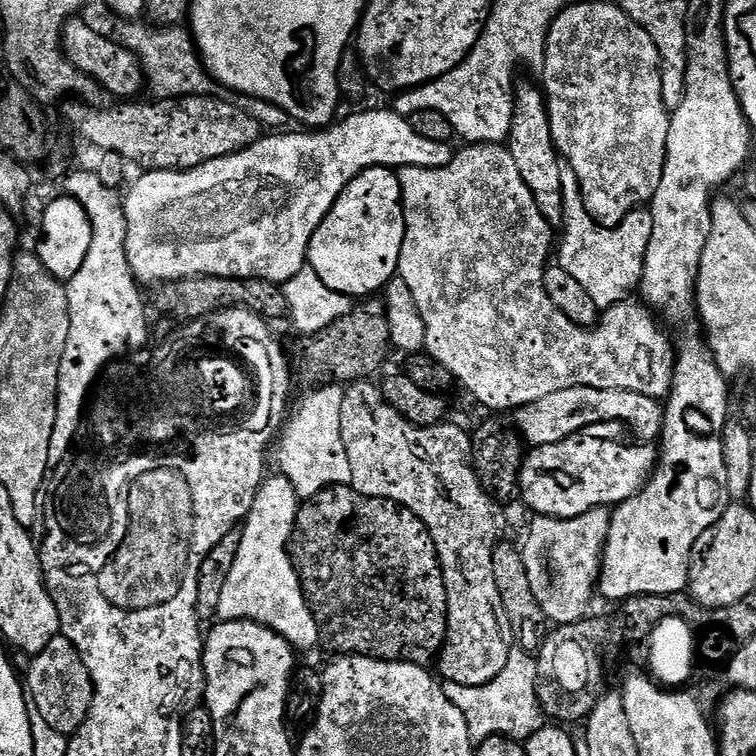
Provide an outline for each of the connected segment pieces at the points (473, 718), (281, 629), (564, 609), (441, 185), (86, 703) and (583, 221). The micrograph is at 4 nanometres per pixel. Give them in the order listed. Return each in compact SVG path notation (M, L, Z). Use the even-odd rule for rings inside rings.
M513 650L506 662L506 666L502 670L502 674L498 674L498 678L494 678L488 684L483 684L482 686L444 684L444 692L450 698L450 702L454 702L454 706L458 706L458 710L462 710L462 714L466 718L473 745L479 746L491 736L504 736L524 742L529 736L534 735L536 731L545 726L546 717L544 709L540 706L538 683L536 684L536 679L540 676L539 670L541 671L538 667L537 657L531 651Z
M269 475L260 485L254 506L240 532L238 558L234 558L230 578L222 590L216 611L221 621L252 620L255 624L273 628L296 650L320 644L320 631L290 555L292 531L301 503L302 497L282 475Z
M595 508L578 514L578 518L559 520L556 516L536 516L532 524L532 548L548 555L552 567L552 584L556 587L556 609L551 609L553 625L572 624L589 615L592 599L597 599L600 567L604 561L604 547L610 534L613 509Z
M468 144L464 149L457 151L453 155L452 161L441 168L401 168L398 172L400 178L400 189L402 190L402 202L404 203L404 241L402 242L402 254L400 255L400 267L398 269L399 279L406 282L406 286L410 286L410 290L414 294L414 302L418 302L418 310L422 314L422 322L426 322L426 342L424 343L427 355L434 357L442 366L446 366L446 370L450 370L450 374L477 400L480 404L485 404L488 408L493 408L493 413L504 414L500 412L511 413L513 410L520 408L524 404L533 404L542 398L546 398L546 394L554 394L558 390L570 390L571 388L597 388L598 390L626 390L634 394L646 394L650 398L660 400L667 397L672 391L672 374L676 371L676 354L674 344L668 341L668 336L656 324L648 324L644 328L644 344L639 344L632 337L632 328L628 324L620 324L616 328L616 336L591 336L593 333L587 328L578 326L574 322L570 322L570 318L566 318L566 314L562 314L562 310L558 306L554 306L554 302L550 302L550 294L546 294L546 286L544 285L544 274L549 267L548 255L553 255L554 240L552 244L553 225L549 224L548 219L542 214L542 210L538 208L538 202L534 200L534 194L530 190L530 186L526 186L526 182L522 178L522 173L518 170L518 162L514 162L511 148L504 144Z
M61 634L31 660L28 680L26 676L28 694L34 698L45 721L58 733L71 738L78 729L83 728L92 705L92 675L80 657L79 647L67 635Z
M564 171L562 186L570 206L564 209L564 241L558 244L559 267L564 268L566 274L571 274L590 293L590 298L594 298L600 309L608 310L639 289L640 280L644 276L646 246L650 246L650 230L654 230L652 213L637 210L615 228L606 228L598 224L586 210L584 200L580 197L580 183L572 171Z

